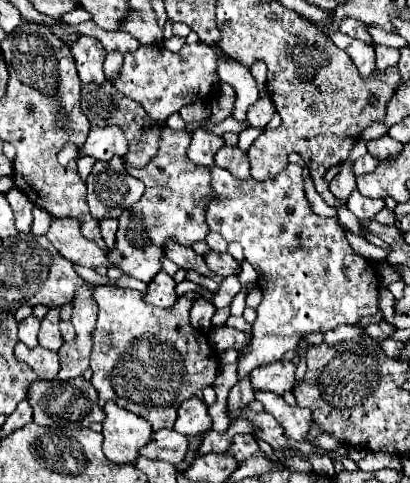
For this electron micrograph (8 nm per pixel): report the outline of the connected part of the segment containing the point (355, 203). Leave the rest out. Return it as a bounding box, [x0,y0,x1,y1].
[346,191,384,219]

